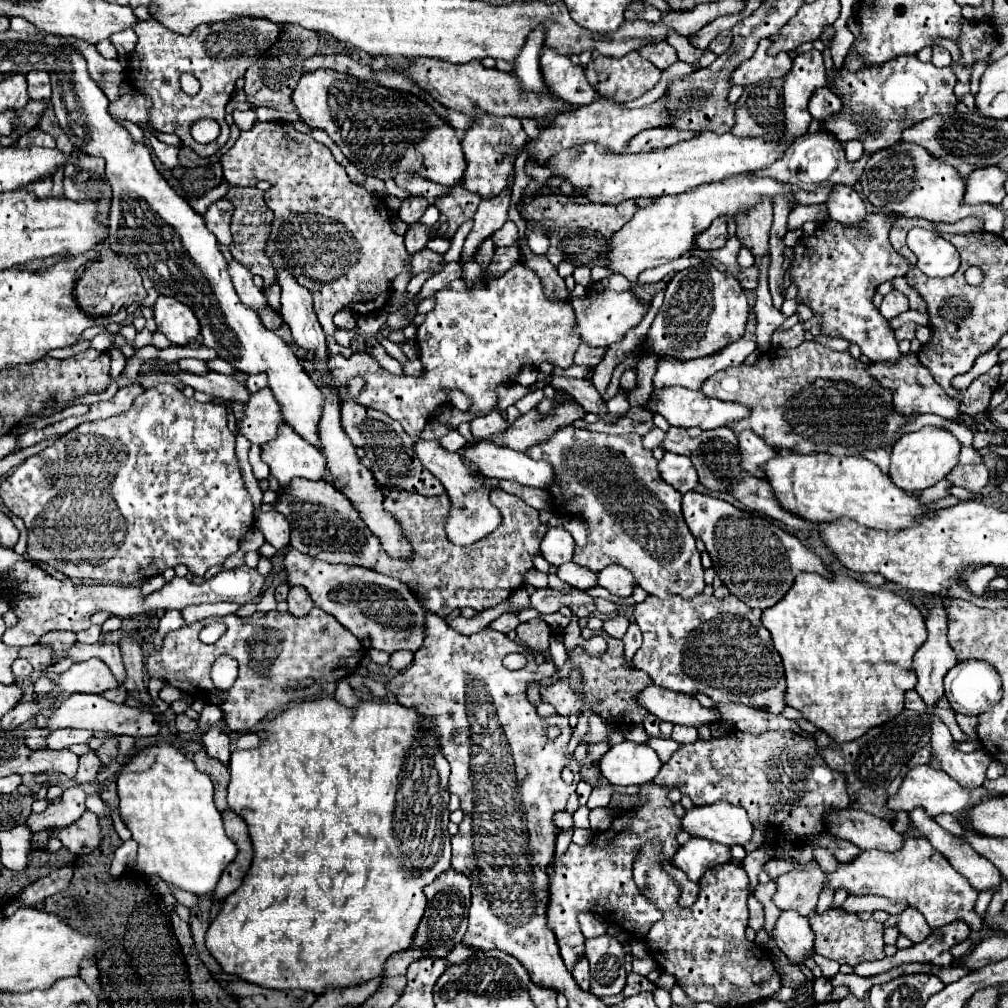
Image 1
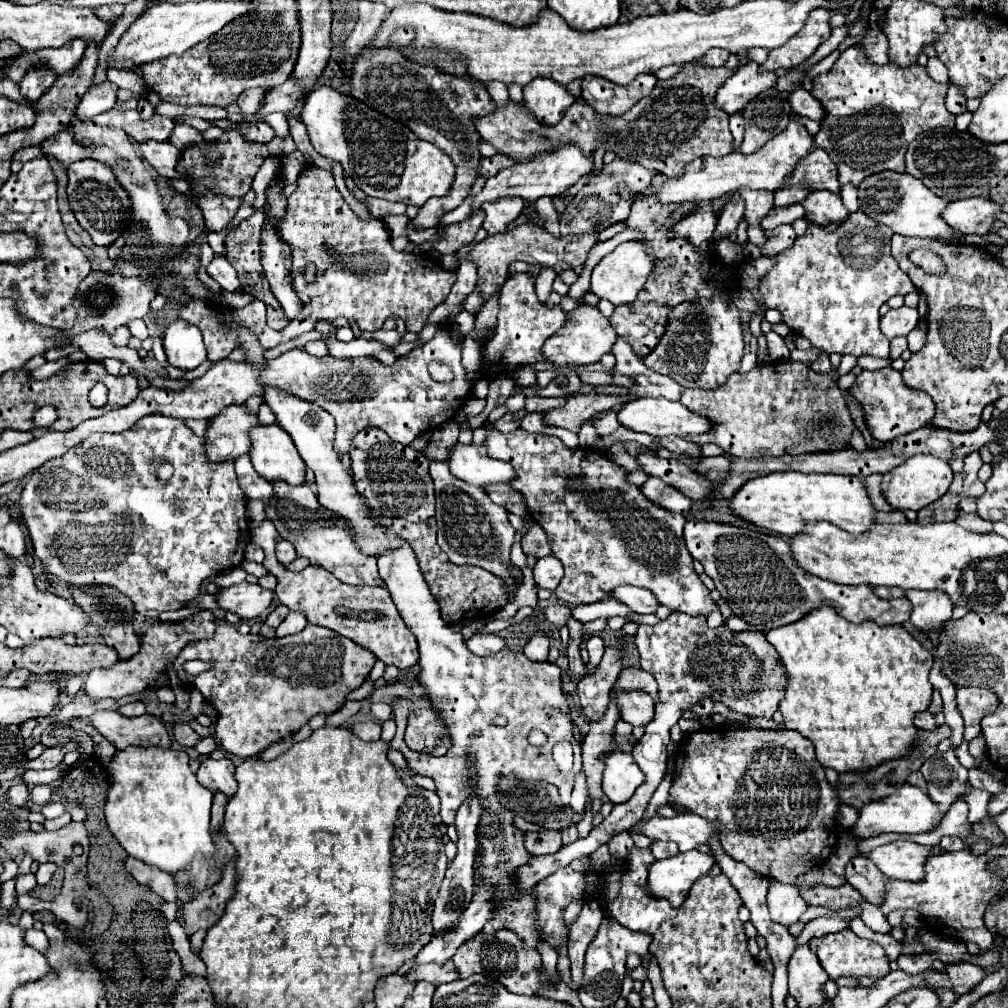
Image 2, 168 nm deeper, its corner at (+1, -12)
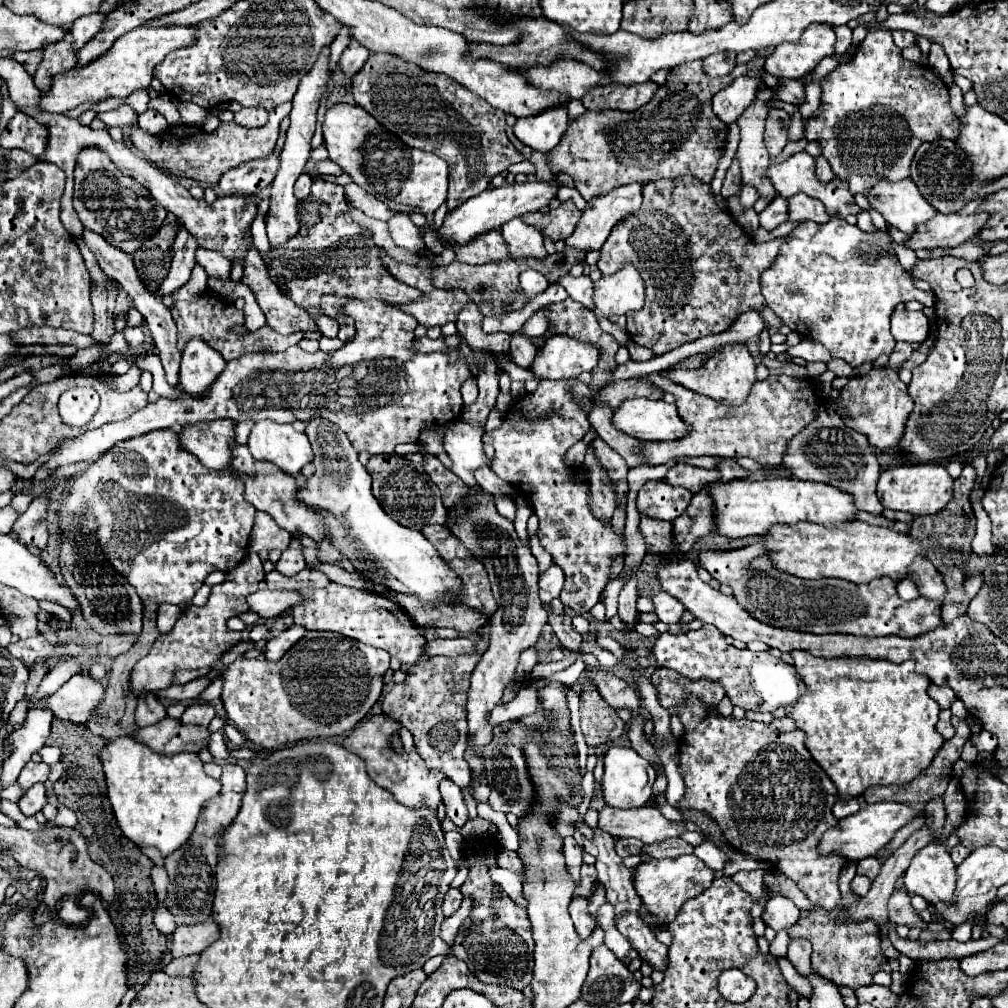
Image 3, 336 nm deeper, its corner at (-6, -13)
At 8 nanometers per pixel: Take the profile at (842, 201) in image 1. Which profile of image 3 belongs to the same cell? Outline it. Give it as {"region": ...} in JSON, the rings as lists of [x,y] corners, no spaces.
{"region":[[[796,194],[788,198],[790,206],[790,220],[812,220],[812,222],[828,222],[830,216],[824,210],[824,204],[812,196],[806,194]]]}

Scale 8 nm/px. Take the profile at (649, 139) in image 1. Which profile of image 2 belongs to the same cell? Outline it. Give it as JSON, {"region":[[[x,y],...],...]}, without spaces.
{"region":[[[613,159],[609,165],[603,165],[603,169],[573,197],[571,205],[561,213],[561,237],[573,235],[573,233],[599,233],[609,225],[615,225],[619,221],[625,221],[629,217],[629,209],[631,203],[629,199],[621,199],[619,195],[623,191],[629,191],[633,195],[641,193],[651,179],[657,173],[631,163],[631,161],[621,161],[621,159]]]}

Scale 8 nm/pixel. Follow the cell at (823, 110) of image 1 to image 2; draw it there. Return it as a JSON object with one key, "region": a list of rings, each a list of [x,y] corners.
{"region":[[[797,87],[789,93],[789,103],[797,115],[803,115],[803,117],[809,117],[815,121],[823,119],[823,105],[803,87]]]}

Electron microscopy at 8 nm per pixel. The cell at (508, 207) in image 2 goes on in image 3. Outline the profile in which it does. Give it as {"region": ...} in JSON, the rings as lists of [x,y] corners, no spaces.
{"region":[[[522,218],[508,220],[500,228],[500,232],[508,244],[508,252],[512,258],[526,258],[526,256],[544,258],[546,256],[540,230],[536,230],[534,226],[528,226],[526,222],[522,222]]]}

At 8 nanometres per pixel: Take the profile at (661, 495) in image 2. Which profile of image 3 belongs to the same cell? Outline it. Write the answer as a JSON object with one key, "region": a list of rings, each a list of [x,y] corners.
{"region":[[[664,480],[646,482],[638,492],[638,512],[644,512],[652,518],[676,520],[692,500],[692,492],[680,486],[670,486]]]}

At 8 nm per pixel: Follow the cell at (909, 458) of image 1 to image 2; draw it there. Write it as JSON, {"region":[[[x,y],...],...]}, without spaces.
{"region":[[[917,455],[917,457],[907,459],[903,465],[895,467],[891,473],[887,473],[881,481],[881,491],[891,507],[899,511],[907,511],[907,509],[919,511],[927,507],[929,503],[937,501],[939,497],[943,497],[951,481],[953,481],[953,471],[947,461],[941,461],[933,455]]]}

